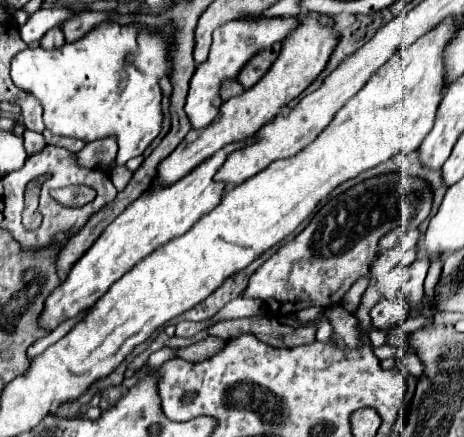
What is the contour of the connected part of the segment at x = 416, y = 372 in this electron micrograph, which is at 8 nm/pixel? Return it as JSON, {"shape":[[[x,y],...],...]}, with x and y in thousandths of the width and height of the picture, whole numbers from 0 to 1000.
{"shape":[[[875,810],[875,815],[866,819],[866,838],[871,838],[888,860],[905,860],[905,856],[909,856],[909,833],[905,833],[905,824],[901,824],[892,810]]]}

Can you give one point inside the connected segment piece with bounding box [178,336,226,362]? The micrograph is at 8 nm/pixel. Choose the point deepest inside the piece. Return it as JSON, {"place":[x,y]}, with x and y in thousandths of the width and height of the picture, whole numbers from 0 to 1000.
{"place":[435,801]}

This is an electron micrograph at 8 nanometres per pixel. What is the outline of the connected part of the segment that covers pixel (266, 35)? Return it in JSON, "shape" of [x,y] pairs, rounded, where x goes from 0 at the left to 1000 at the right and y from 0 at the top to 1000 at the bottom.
{"shape":[[[560,41],[560,46],[496,46],[478,59],[470,59],[457,78],[457,105],[453,128],[440,146],[431,146],[409,183],[409,206],[401,224],[401,261],[414,297],[431,297],[457,284],[457,275],[470,265],[474,238],[461,238],[470,224],[470,206],[483,178],[504,183],[517,156],[560,114],[582,110],[582,101],[612,92],[612,82],[634,69],[642,55],[638,41]]]}

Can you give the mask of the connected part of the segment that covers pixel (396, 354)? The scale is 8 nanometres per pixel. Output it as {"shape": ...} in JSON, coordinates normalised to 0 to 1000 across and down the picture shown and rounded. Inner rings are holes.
{"shape":[[[828,787],[828,792],[806,796],[806,810],[810,810],[810,819],[819,826],[828,824],[828,819],[849,819],[849,824],[862,824],[871,805],[866,805],[862,796],[849,796],[849,792]]]}

